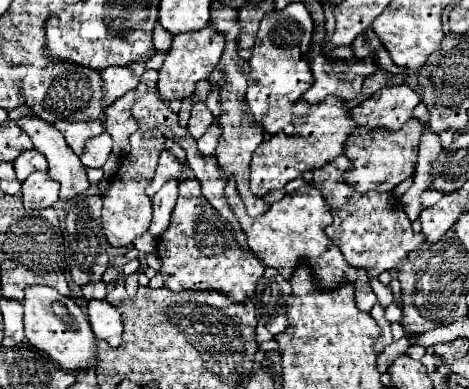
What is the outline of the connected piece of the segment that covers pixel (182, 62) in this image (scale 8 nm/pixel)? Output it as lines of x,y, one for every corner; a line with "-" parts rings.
206,26
198,32
186,32
172,38
172,50
166,54
166,62
160,70
158,78
158,94
162,100
170,102
176,98
192,96
194,86
198,80
206,80
210,72
216,68
220,56
224,50
224,36
220,32
214,32
212,26

